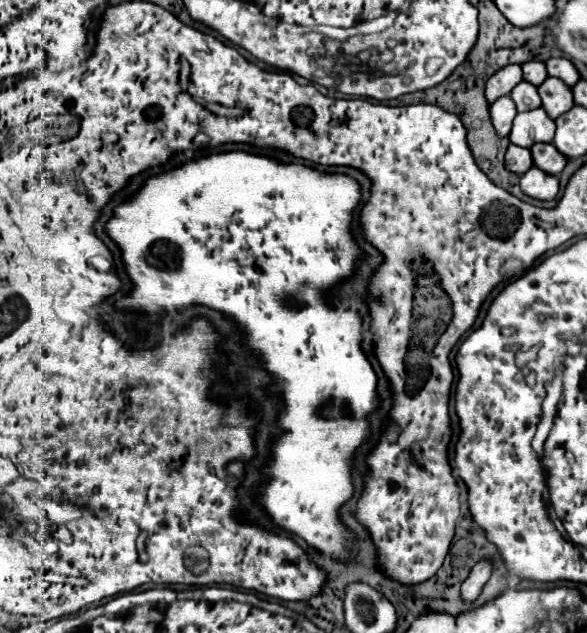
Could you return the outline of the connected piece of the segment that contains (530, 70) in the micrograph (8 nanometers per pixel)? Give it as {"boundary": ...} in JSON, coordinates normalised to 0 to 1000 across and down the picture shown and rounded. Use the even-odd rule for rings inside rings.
{"boundary":[[[899,96],[899,100],[893,100],[889,103],[889,115],[893,115],[893,128],[899,128],[899,131],[906,131],[913,137],[923,134],[927,125],[934,122],[930,106],[920,96]]]}

